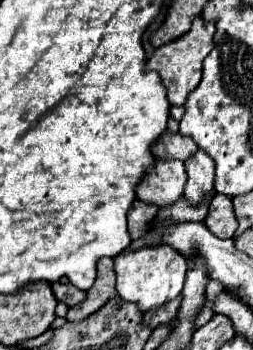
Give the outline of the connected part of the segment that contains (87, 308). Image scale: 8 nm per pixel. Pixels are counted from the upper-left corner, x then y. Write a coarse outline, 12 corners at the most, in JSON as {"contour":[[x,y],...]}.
{"contour":[[98,259],[98,279],[68,321],[86,319],[116,295],[112,259]]}

